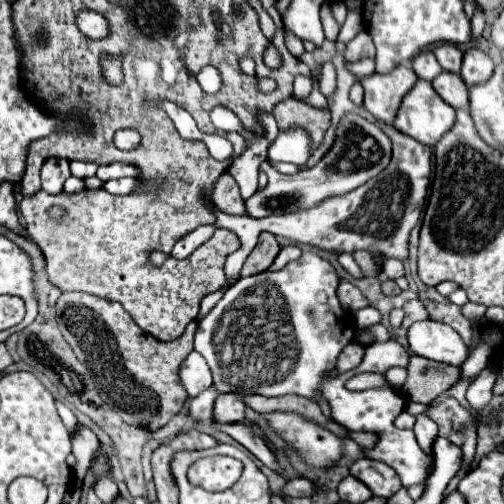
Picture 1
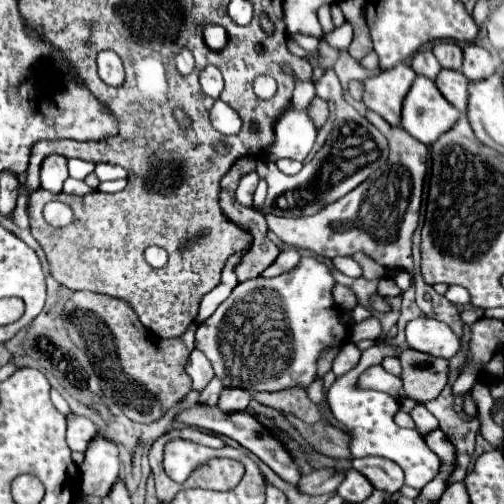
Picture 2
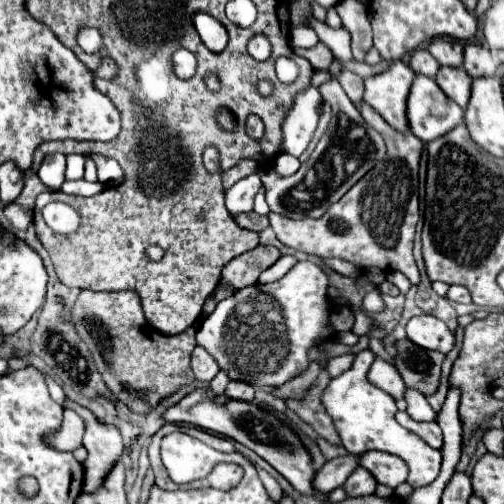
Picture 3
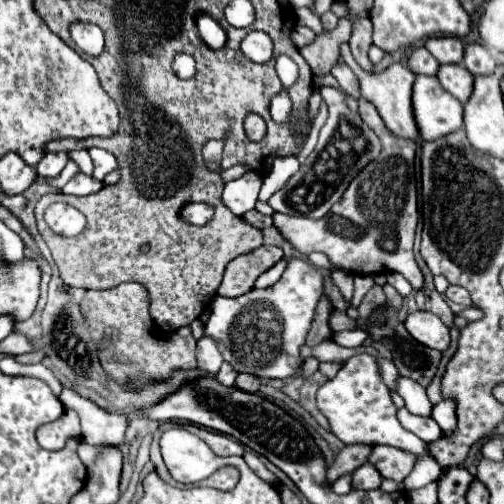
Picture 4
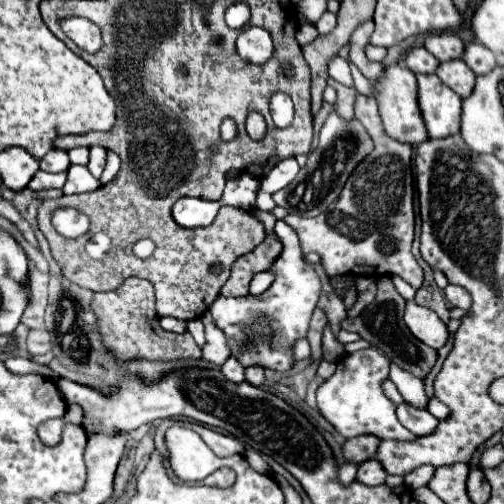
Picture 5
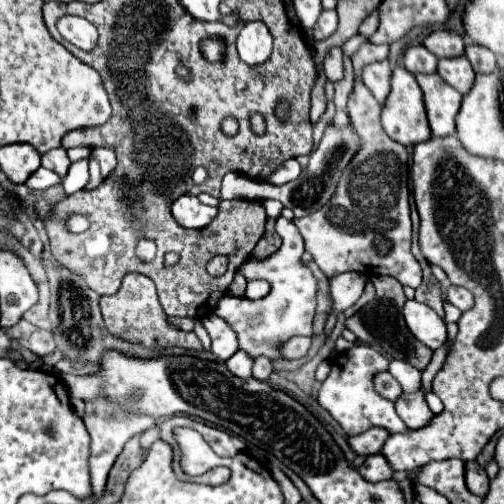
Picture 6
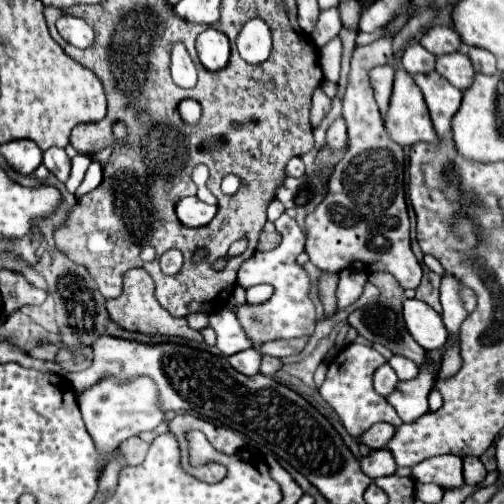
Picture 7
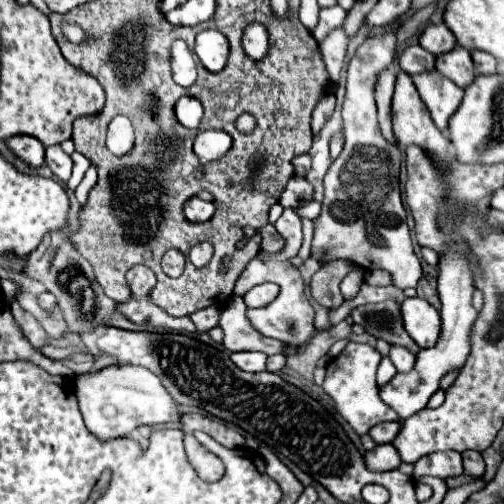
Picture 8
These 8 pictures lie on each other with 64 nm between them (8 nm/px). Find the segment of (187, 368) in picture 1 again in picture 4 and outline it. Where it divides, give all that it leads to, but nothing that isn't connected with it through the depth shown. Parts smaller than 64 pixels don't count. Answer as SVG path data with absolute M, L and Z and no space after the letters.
M206 336L198 342L198 348L196 348L196 358L198 358L198 368L210 372L210 374L216 374L224 362L222 358L222 352L220 348L216 346L216 342L212 340L212 336Z

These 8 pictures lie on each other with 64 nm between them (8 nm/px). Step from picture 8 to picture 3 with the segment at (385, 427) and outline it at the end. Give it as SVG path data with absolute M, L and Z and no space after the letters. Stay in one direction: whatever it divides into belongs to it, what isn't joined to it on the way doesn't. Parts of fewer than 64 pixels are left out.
M344 454L344 456L338 456L338 458L326 462L326 466L318 470L318 474L314 478L314 486L322 492L334 490L336 486L344 484L344 480L354 472L354 468L358 468L358 460L360 460L360 456Z

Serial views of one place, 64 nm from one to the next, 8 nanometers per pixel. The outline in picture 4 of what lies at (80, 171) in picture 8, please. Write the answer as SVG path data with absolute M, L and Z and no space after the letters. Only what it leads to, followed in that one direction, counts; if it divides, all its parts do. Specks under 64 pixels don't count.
M78 172L78 174L62 188L62 192L64 192L64 194L84 196L84 194L94 194L94 192L98 192L102 186L104 186L104 184L98 182L94 176L88 176L88 174L84 174L84 172Z

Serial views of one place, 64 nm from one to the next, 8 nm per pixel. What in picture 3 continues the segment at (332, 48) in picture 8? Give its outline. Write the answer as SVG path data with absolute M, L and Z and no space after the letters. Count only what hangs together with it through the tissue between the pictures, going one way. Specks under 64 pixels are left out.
M340 70L336 74L336 78L338 78L340 86L344 88L344 92L348 94L348 98L358 106L362 102L362 90L364 90L364 84L362 82L364 80L358 74L350 72L350 70Z

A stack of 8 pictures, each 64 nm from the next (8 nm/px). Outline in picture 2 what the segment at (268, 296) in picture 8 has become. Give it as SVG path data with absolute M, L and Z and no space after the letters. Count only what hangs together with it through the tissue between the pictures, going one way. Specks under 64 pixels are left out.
M292 248L292 250L284 250L284 252L280 252L278 260L276 260L272 266L266 268L266 272L264 272L262 276L264 276L264 278L276 278L276 276L280 276L280 274L292 270L298 262L300 262L298 250L294 250L294 248Z

